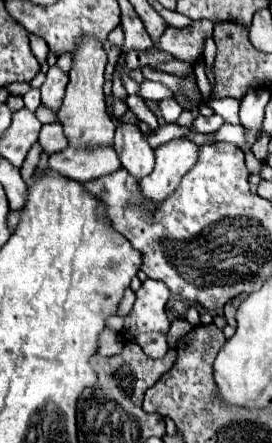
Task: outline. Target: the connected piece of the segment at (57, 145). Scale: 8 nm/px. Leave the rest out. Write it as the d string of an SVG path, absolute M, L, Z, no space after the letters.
M45 124L41 128L41 146L45 146L43 150L47 150L47 154L55 154L63 148L69 146L69 140L63 132L61 124Z

